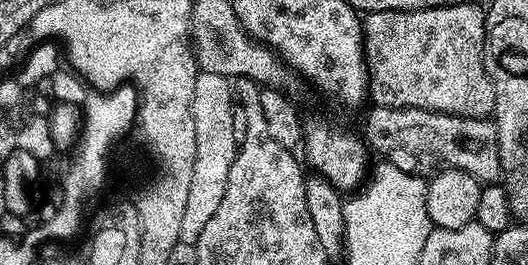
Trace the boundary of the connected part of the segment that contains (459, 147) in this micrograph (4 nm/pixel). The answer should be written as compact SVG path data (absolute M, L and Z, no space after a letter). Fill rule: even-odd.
M372 104L367 110L359 133L369 151L376 153L377 150L380 156L394 164L394 168L417 176L428 176L441 168L464 170L481 184L495 183L501 177L495 121L422 108Z

